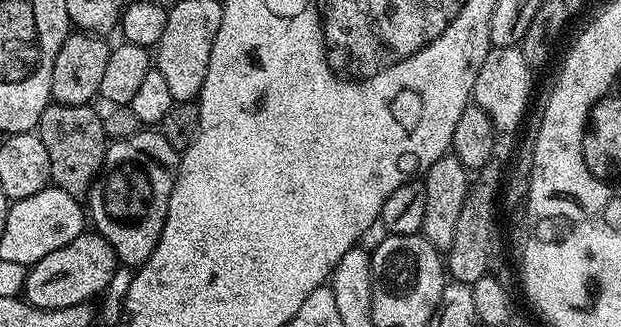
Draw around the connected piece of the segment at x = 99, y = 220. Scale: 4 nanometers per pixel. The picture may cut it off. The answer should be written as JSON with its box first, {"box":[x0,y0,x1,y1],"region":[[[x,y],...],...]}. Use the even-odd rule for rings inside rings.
{"box":[87,129,179,269],"region":[[[142,129],[136,135],[127,137],[126,139],[114,139],[106,146],[105,149],[105,163],[101,166],[101,174],[98,178],[94,179],[92,187],[89,188],[87,196],[87,215],[95,226],[96,234],[102,235],[103,238],[111,245],[111,249],[115,249],[118,260],[122,264],[125,263],[130,269],[136,269],[141,264],[146,263],[151,257],[151,253],[155,249],[155,245],[159,245],[159,237],[163,233],[163,225],[167,221],[167,205],[171,201],[171,189],[177,180],[177,165],[179,162],[179,152],[171,149],[171,145],[167,145],[167,141],[156,130]]]}

